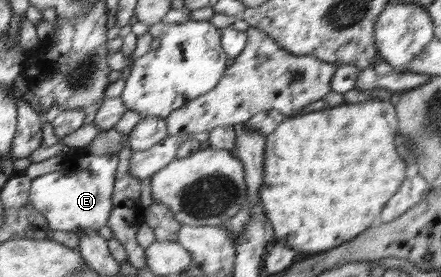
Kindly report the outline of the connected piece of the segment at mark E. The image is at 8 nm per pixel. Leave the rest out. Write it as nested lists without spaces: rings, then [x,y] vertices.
[[[87,154],[79,158],[76,166],[51,171],[33,179],[29,200],[45,216],[49,229],[81,233],[85,229],[99,230],[106,225],[113,211],[113,189],[117,173],[118,154]]]

